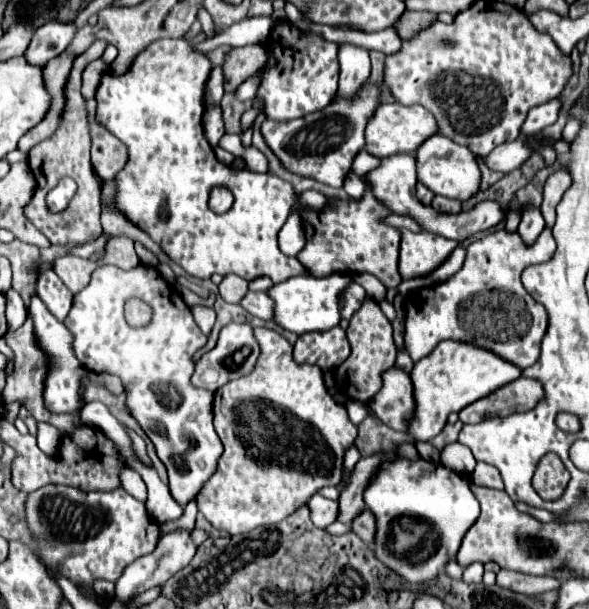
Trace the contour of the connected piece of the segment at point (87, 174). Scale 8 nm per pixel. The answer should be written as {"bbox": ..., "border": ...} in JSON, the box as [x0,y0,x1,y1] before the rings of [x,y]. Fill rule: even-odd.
{"bbox":[25,41,108,245],"border":[[[94,41],[88,51],[78,55],[78,61],[74,61],[74,69],[70,73],[70,85],[66,89],[66,95],[70,97],[70,105],[66,105],[66,121],[62,121],[60,129],[54,137],[38,143],[30,151],[30,169],[36,177],[36,193],[30,203],[25,207],[26,217],[46,235],[46,239],[52,245],[66,245],[66,243],[88,243],[94,237],[100,237],[102,225],[100,225],[100,193],[102,193],[102,181],[96,175],[92,163],[90,163],[90,127],[88,127],[88,113],[86,103],[80,93],[82,87],[82,71],[84,67],[102,57],[104,49],[108,47],[106,41]],[[64,177],[72,177],[78,183],[78,193],[72,201],[72,207],[64,213],[50,213],[46,207],[46,193]]]}

